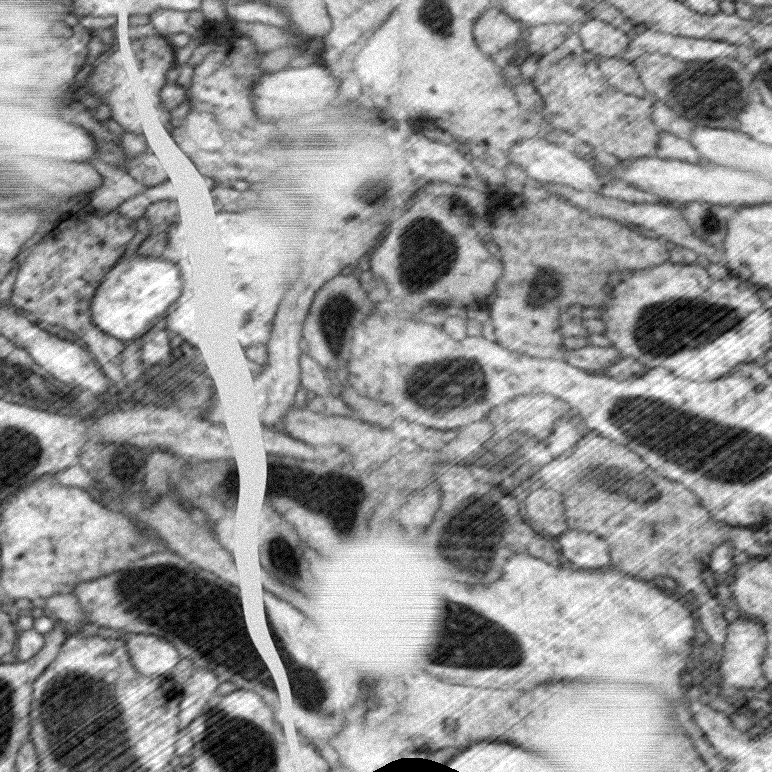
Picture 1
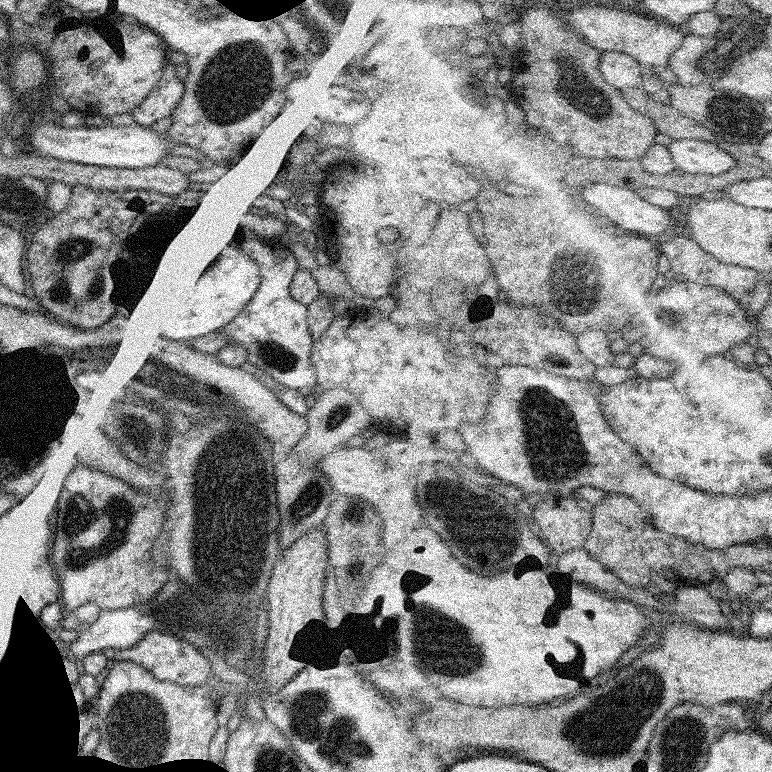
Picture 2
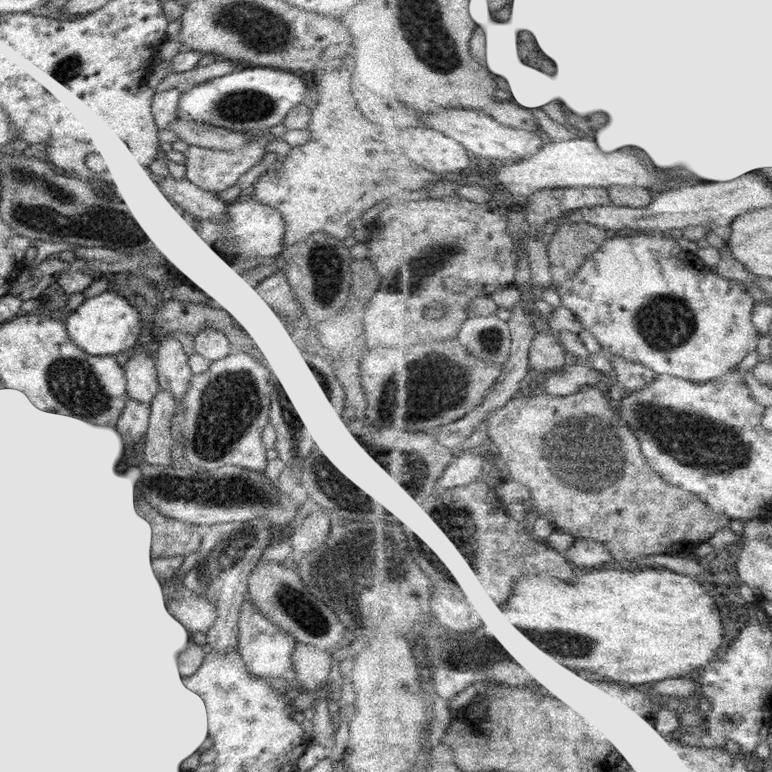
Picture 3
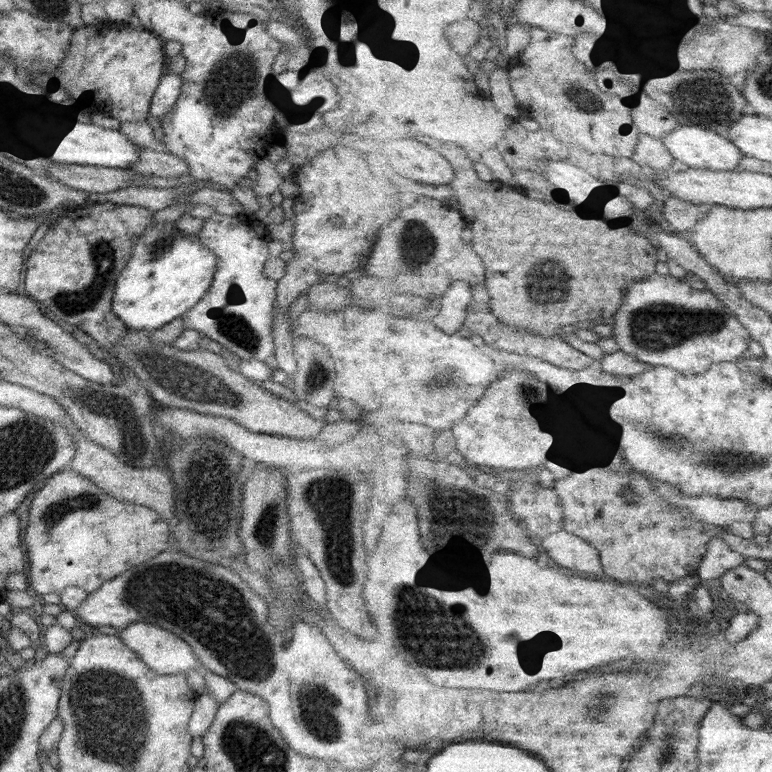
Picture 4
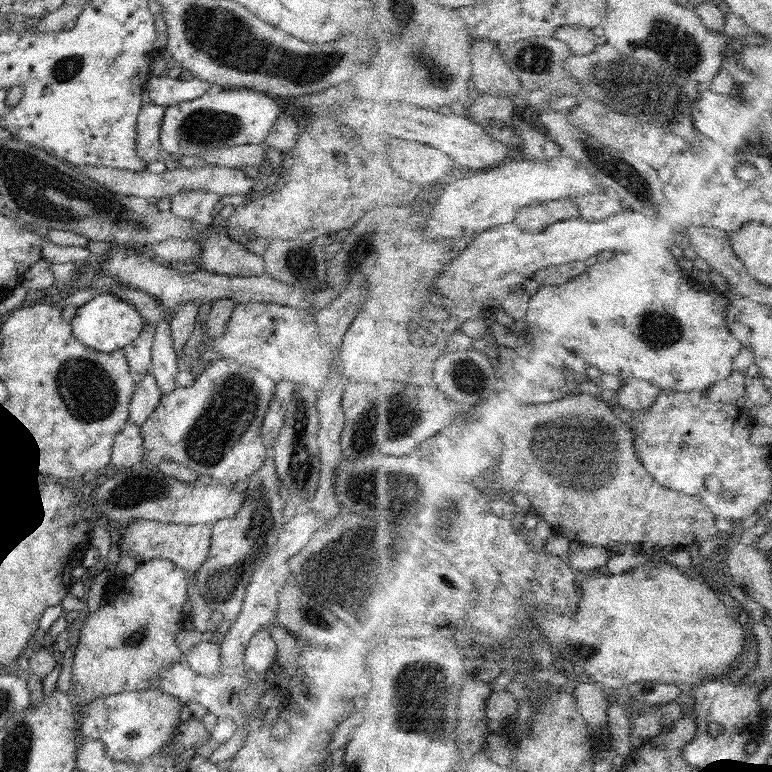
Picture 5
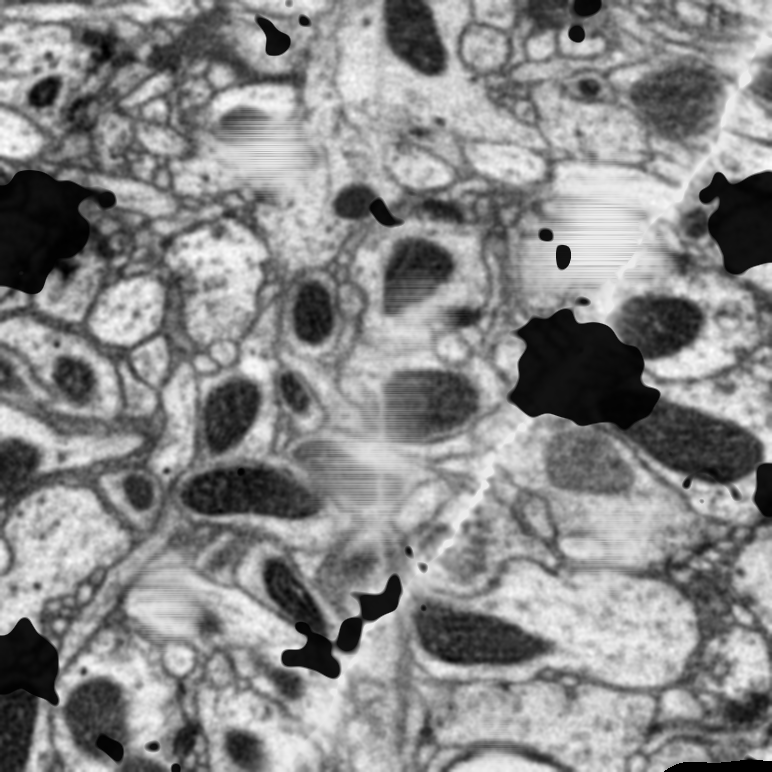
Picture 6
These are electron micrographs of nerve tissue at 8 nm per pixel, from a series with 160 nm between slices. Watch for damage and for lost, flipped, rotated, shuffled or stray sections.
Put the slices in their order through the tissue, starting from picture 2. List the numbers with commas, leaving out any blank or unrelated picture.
2, 4, 1, 6, 3, 5

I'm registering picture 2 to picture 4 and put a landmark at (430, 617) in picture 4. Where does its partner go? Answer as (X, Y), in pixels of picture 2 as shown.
(454, 634)

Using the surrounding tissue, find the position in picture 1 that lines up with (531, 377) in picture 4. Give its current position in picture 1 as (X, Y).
(539, 375)

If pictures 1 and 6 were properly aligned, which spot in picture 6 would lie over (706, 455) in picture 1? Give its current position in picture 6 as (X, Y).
(696, 451)

